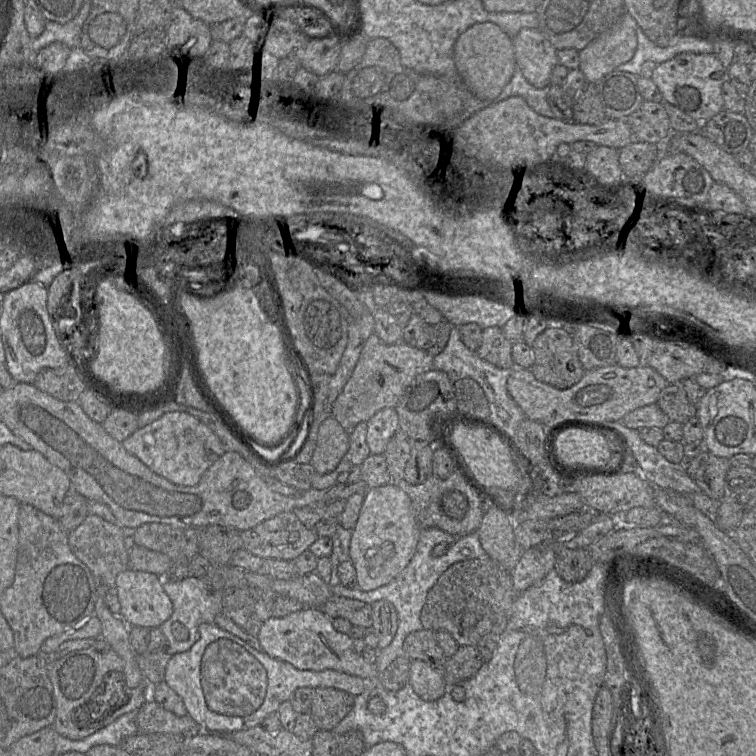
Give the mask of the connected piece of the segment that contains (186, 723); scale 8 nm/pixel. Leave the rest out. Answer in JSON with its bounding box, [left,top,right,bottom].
[137,699,204,735]

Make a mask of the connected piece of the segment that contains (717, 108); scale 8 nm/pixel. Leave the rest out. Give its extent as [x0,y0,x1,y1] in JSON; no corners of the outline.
[651,53,727,123]

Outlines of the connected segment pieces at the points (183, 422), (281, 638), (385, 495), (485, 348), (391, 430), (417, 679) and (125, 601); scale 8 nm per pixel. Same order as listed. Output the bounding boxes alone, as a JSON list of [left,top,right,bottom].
[[122,412,224,486],[257,607,379,679],[348,483,420,590],[475,327,514,369],[366,408,399,455],[409,659,448,701],[114,569,173,628]]

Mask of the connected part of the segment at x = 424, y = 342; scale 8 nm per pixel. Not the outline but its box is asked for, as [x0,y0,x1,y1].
[403,313,453,356]

